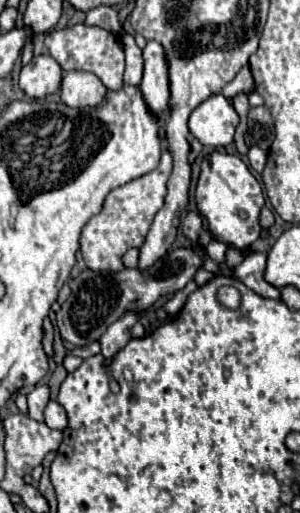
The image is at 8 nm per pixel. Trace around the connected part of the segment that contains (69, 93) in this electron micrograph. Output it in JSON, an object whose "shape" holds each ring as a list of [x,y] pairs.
{"shape":[[[67,72],[61,80],[61,100],[71,108],[95,106],[107,94],[107,88],[93,72]]]}

